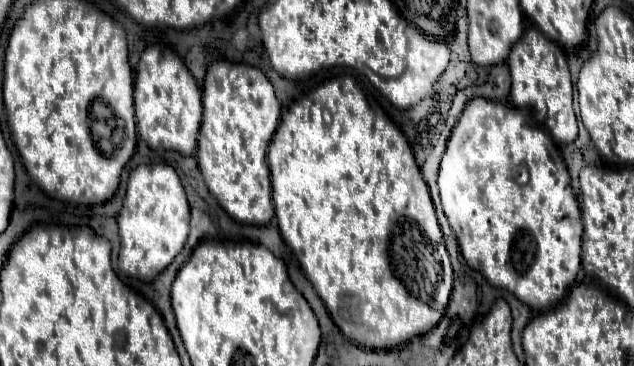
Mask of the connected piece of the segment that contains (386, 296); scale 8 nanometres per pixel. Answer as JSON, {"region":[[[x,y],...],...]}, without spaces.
{"region":[[[339,75],[329,78],[319,87],[317,86],[314,94],[302,98],[300,102],[294,102],[288,108],[286,116],[282,116],[282,122],[276,128],[274,138],[270,142],[268,164],[270,164],[270,178],[272,178],[272,200],[274,200],[274,208],[276,208],[276,222],[278,222],[280,234],[282,234],[284,242],[292,248],[294,256],[300,262],[300,268],[304,270],[306,278],[314,286],[316,294],[322,298],[334,324],[340,328],[340,332],[352,344],[356,344],[364,350],[390,350],[390,348],[410,342],[414,336],[422,336],[422,334],[430,332],[440,322],[440,318],[448,306],[450,294],[452,294],[452,266],[450,266],[450,256],[446,252],[440,226],[436,222],[436,212],[434,212],[434,204],[432,204],[428,186],[422,180],[420,168],[414,162],[414,154],[412,154],[404,134],[384,114],[384,110],[366,96],[366,92],[360,88],[360,84],[353,77]]]}

